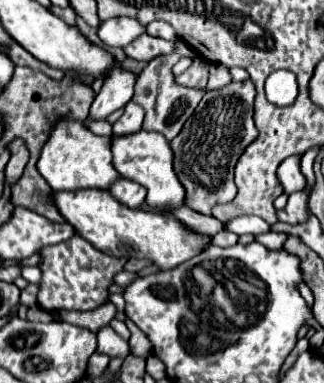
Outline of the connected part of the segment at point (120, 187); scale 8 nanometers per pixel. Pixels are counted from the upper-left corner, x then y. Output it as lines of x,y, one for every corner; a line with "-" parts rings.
128,179
114,181
112,189
108,189
108,191
126,207
140,207
146,199
146,189
134,181
128,181

